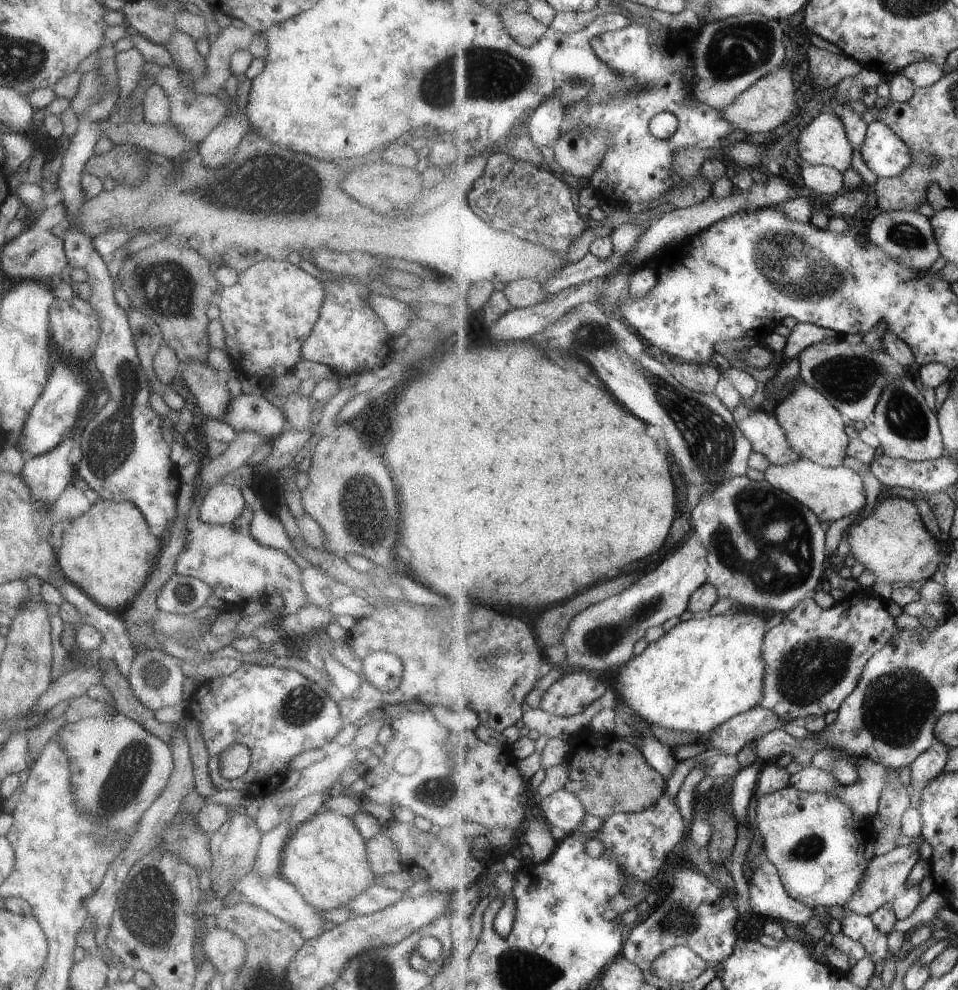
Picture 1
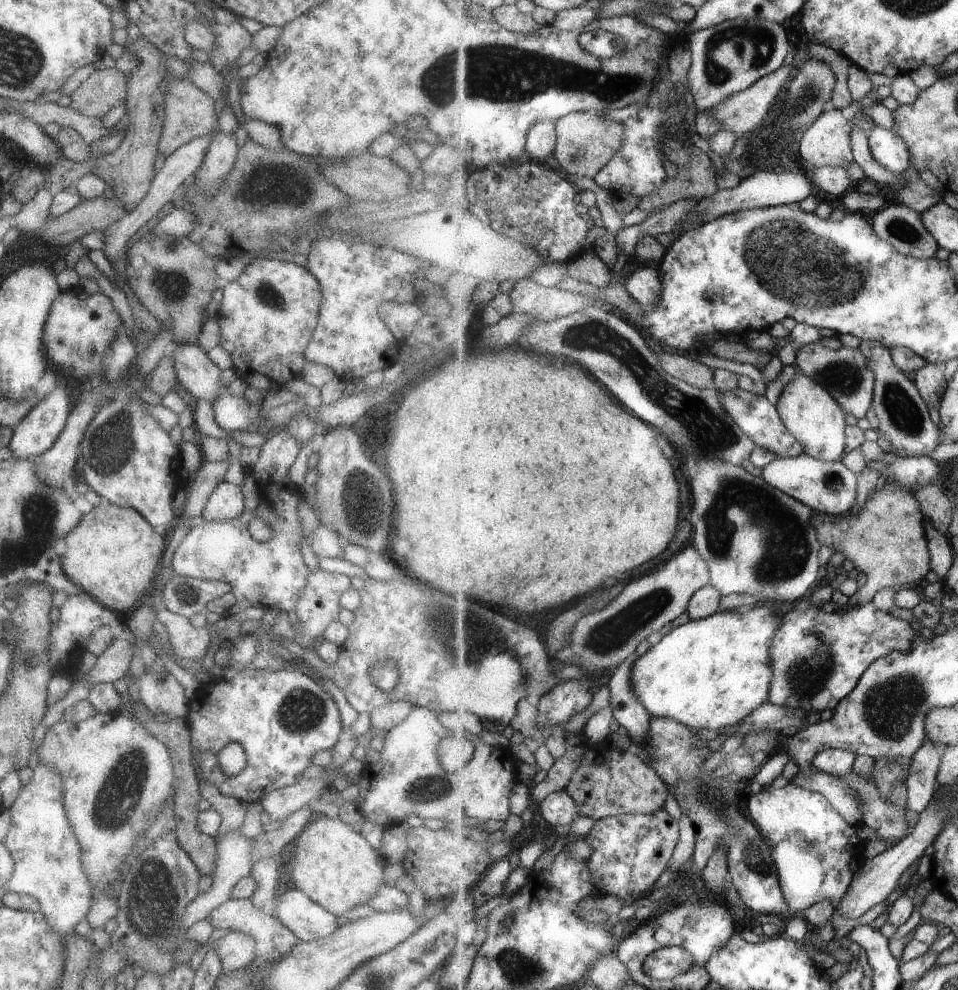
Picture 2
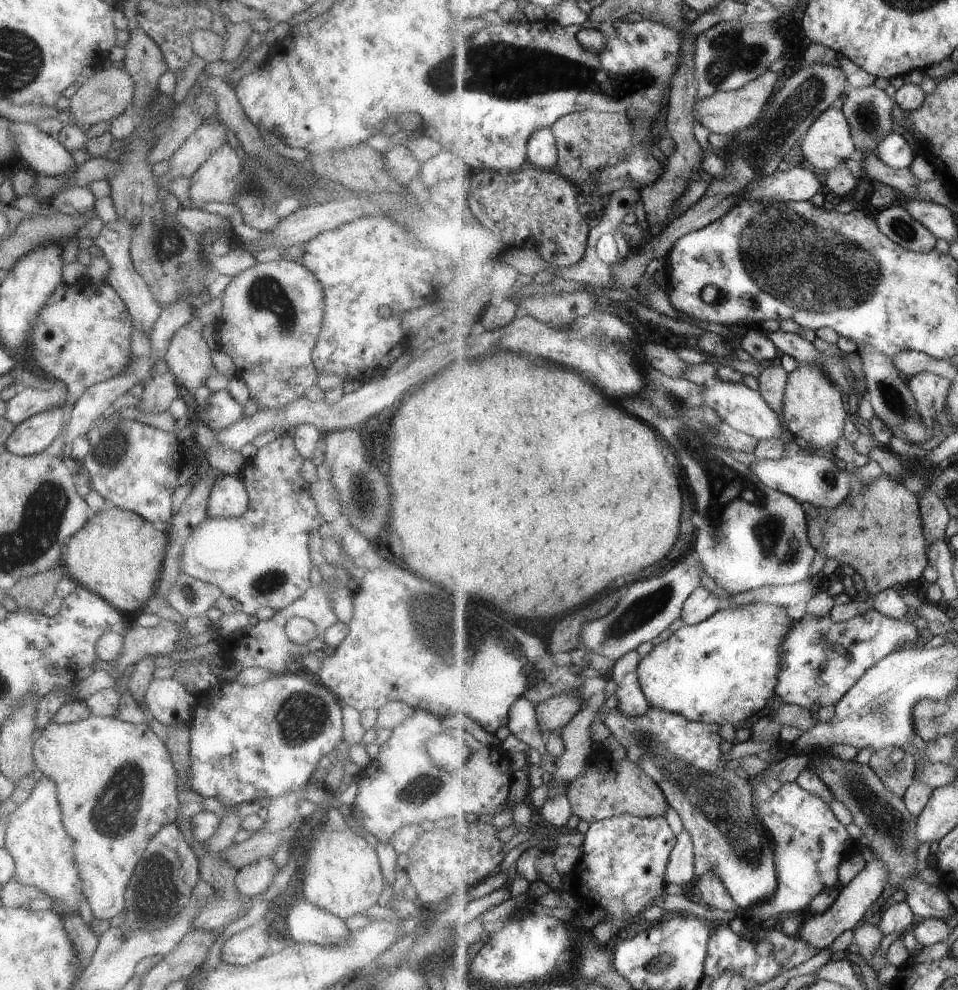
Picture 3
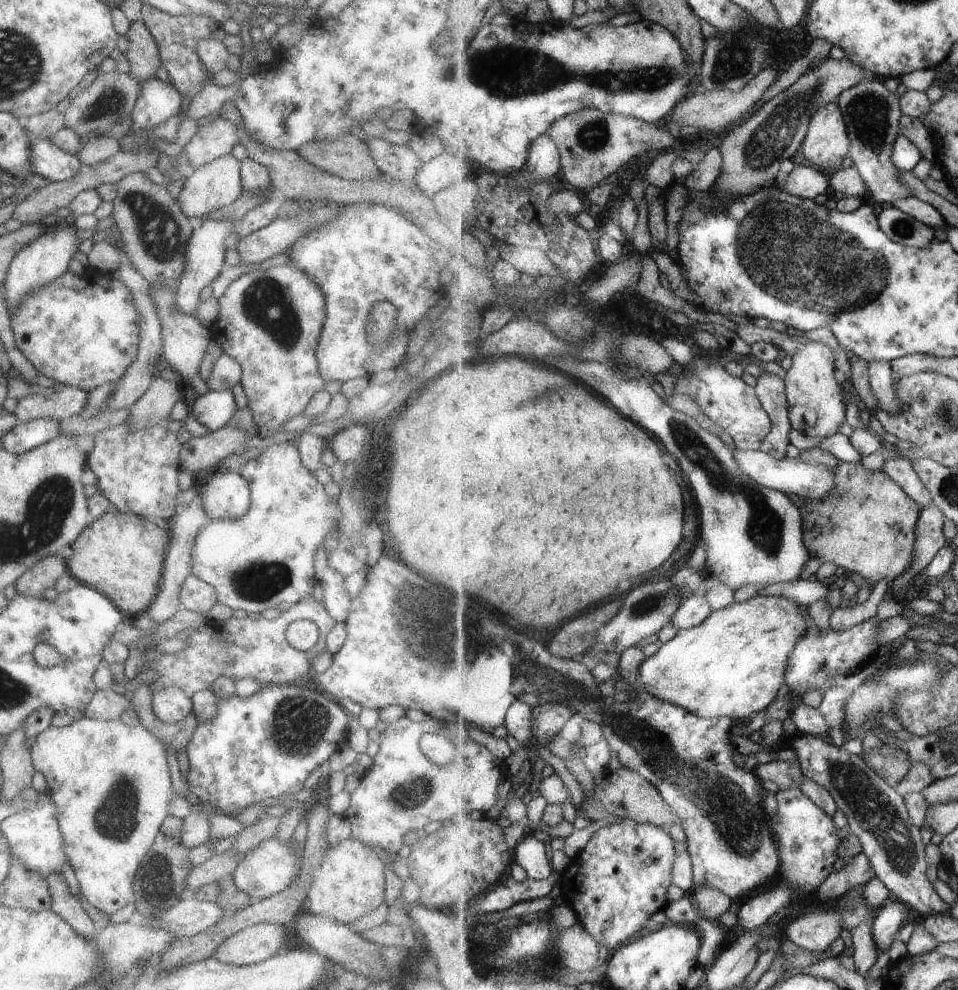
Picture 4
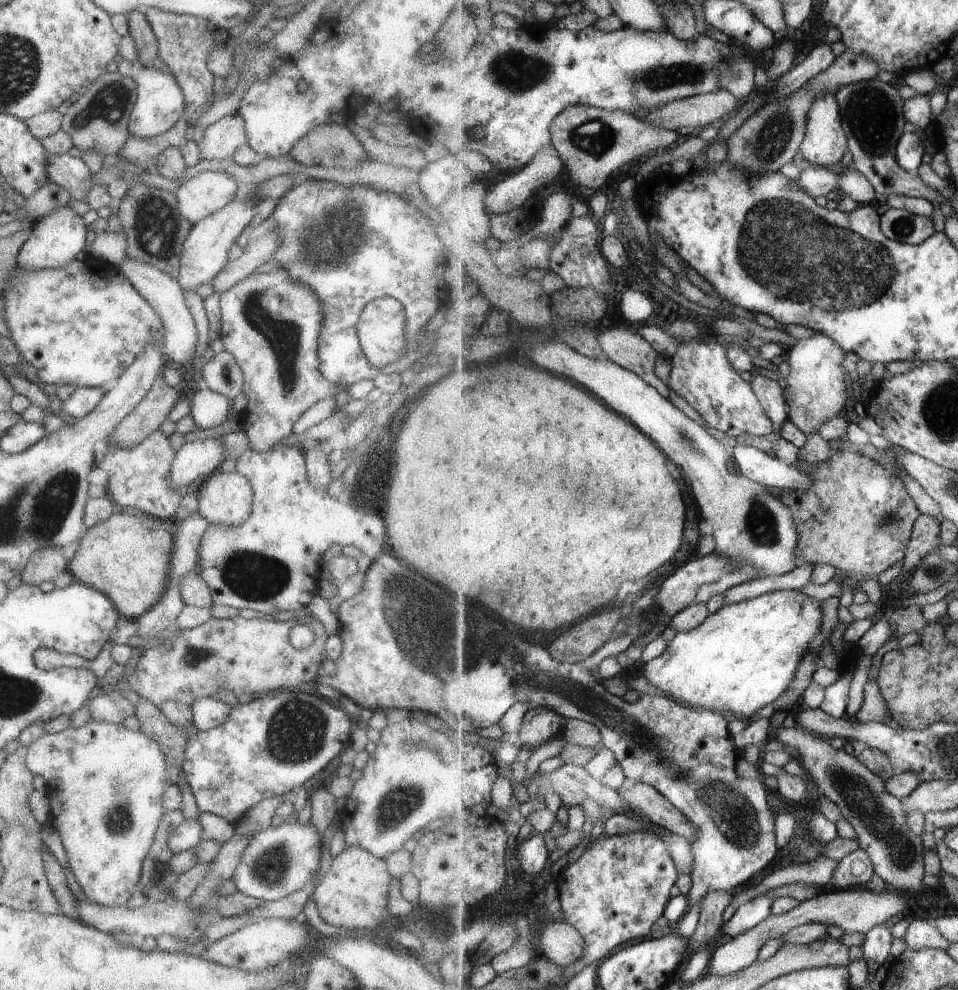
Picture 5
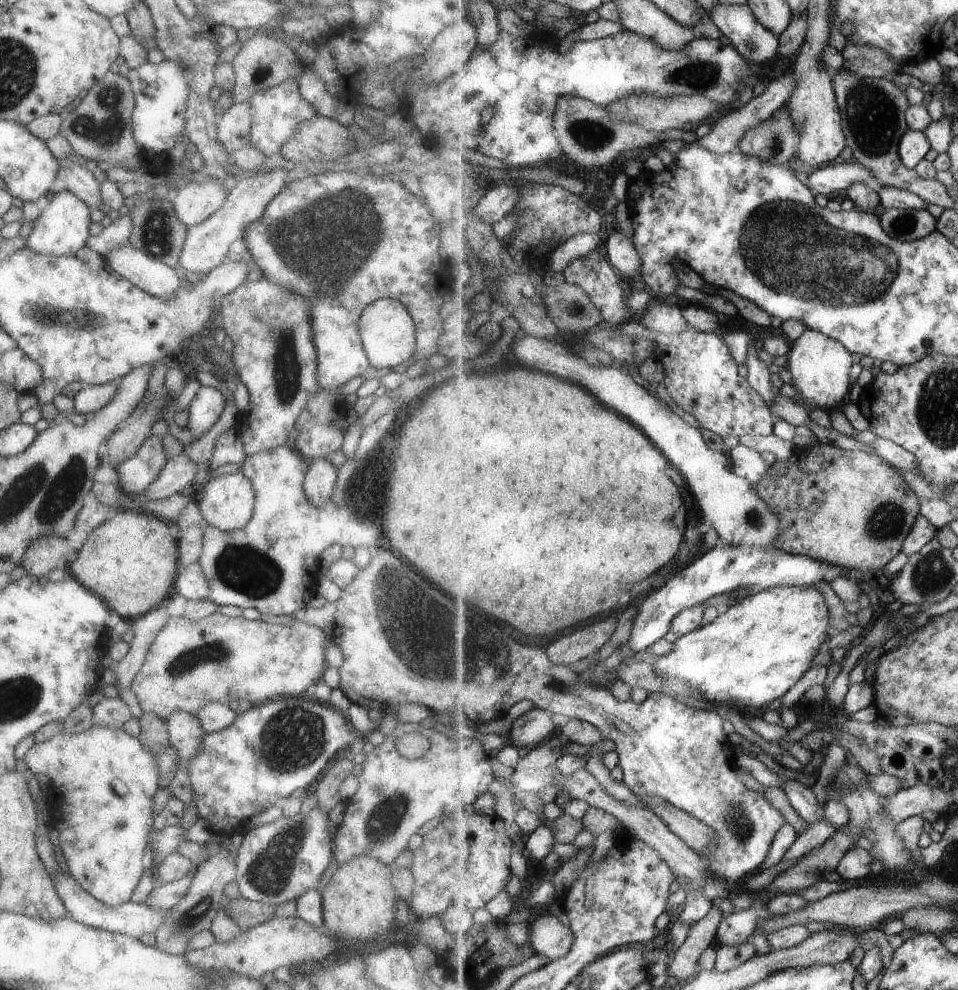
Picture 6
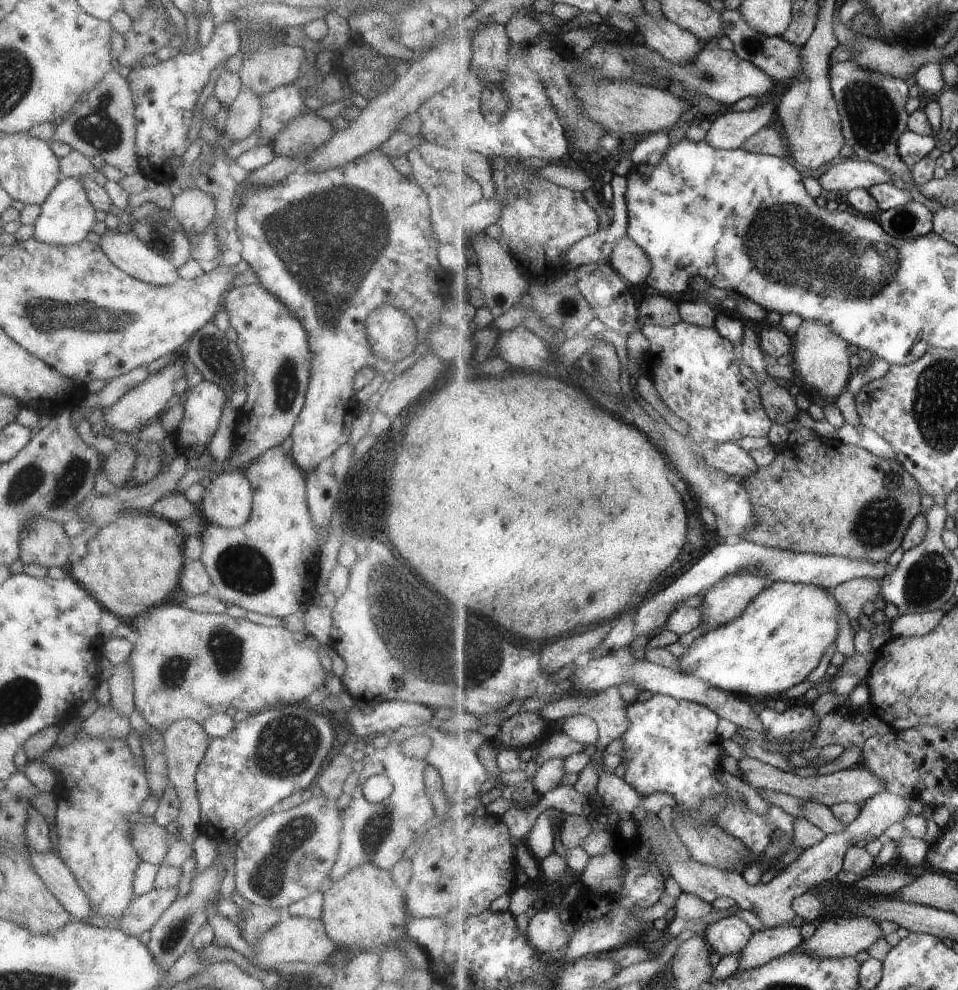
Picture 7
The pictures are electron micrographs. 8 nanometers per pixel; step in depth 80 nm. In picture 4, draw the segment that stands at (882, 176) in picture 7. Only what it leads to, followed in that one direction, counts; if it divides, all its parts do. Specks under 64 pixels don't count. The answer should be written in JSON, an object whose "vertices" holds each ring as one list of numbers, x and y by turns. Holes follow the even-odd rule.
{"vertices":[[794,166,789,174,780,175,773,184,791,196,807,200,820,194,826,195,831,187,831,179,812,166]]}

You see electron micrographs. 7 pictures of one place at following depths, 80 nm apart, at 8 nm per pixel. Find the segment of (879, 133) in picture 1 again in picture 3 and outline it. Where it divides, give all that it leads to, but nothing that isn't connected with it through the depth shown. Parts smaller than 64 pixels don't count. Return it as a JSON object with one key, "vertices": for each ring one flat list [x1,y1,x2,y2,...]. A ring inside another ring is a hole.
{"vertices":[[891,132,879,140,876,154,885,165,895,169,908,169,919,155,905,136,895,134,895,132]]}

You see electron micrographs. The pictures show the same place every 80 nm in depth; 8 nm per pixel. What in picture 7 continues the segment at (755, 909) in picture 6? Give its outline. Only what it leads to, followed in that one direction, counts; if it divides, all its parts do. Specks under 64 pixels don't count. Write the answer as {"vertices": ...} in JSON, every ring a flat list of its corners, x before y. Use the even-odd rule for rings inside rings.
{"vertices":[[730,916,710,924,707,930,707,942,711,949,723,956,739,954,753,937,751,926,737,916]]}

